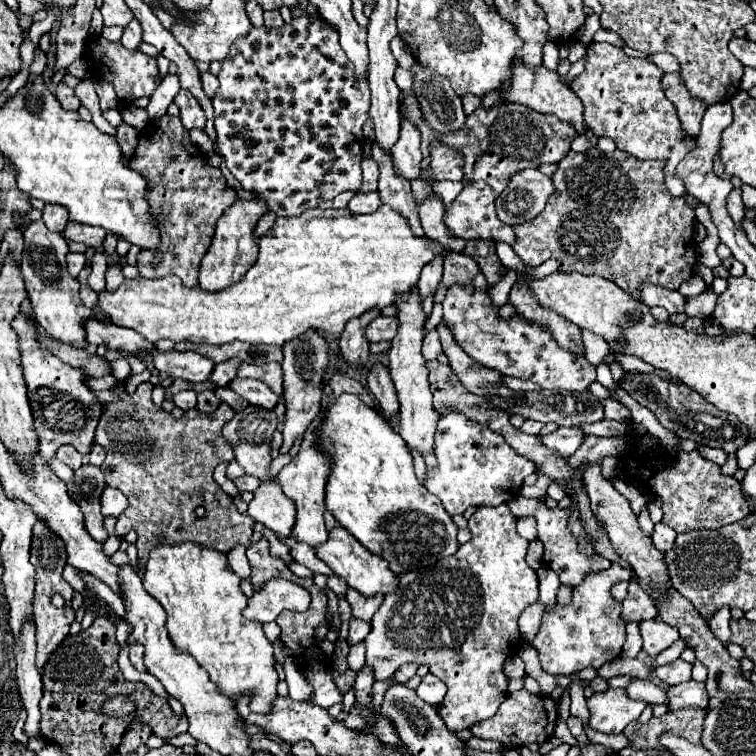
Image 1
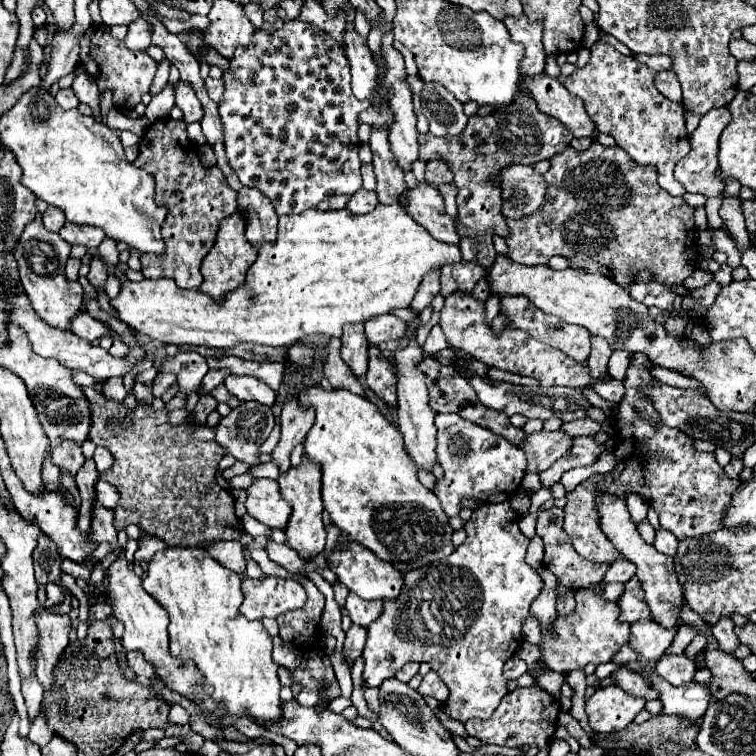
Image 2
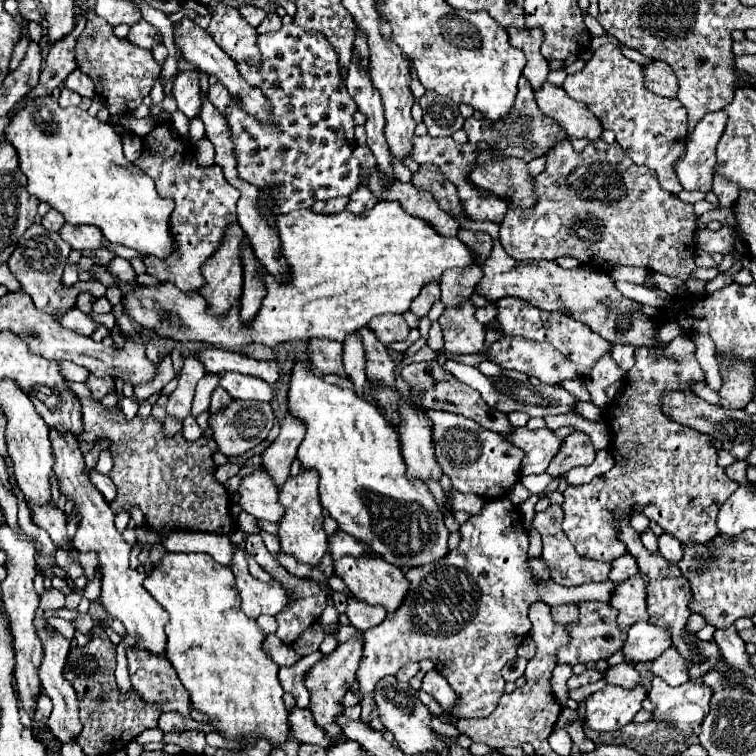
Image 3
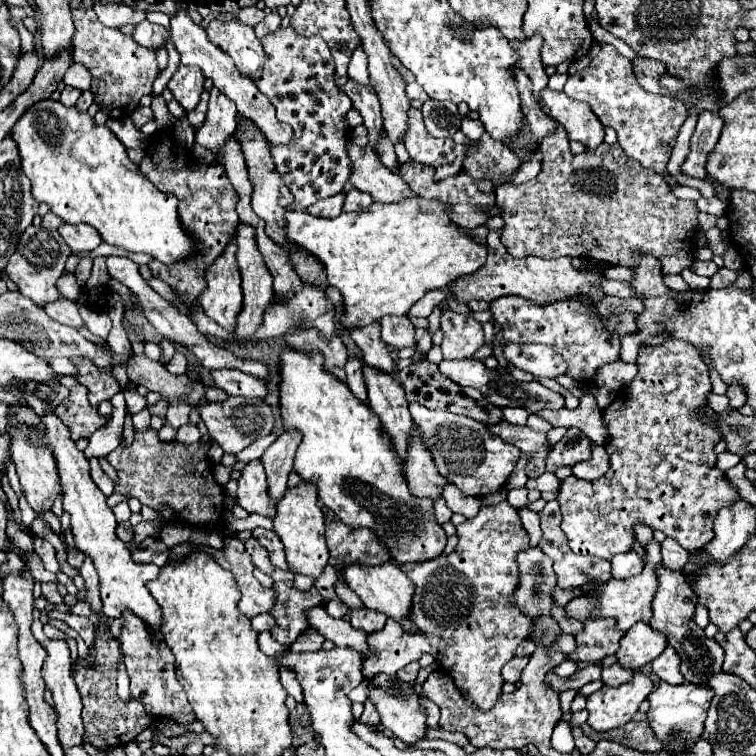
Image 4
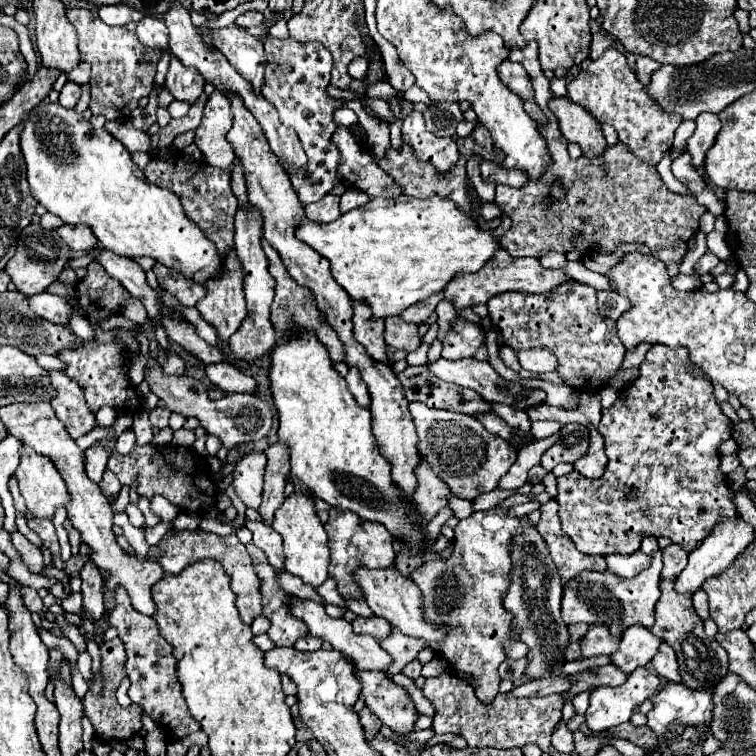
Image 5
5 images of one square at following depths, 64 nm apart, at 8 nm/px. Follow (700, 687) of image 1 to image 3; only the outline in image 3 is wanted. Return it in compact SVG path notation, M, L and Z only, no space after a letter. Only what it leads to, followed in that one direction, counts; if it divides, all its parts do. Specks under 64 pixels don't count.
M654 676L648 692L650 702L656 706L652 720L664 720L666 724L672 724L672 728L680 728L680 732L684 732L684 736L688 736L692 742L696 728L702 724L710 708L710 696L712 688L700 680L688 680L682 686L670 686L662 678Z

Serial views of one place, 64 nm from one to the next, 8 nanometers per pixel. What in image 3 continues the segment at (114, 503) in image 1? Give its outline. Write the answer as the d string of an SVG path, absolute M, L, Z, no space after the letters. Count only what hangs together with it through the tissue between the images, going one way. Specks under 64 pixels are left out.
M92 468L90 480L92 480L92 484L98 488L98 492L102 492L102 496L106 498L106 502L112 502L112 500L116 498L114 482L112 482L108 476L104 476L104 474L100 474L96 468Z

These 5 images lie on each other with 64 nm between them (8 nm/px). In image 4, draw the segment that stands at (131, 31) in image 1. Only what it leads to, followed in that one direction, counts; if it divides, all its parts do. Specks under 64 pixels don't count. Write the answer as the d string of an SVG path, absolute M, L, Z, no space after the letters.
M142 20L140 24L136 24L136 30L132 34L132 38L142 44L142 46L148 46L148 48L164 48L166 44L166 36L168 36L168 30L164 26L158 26L158 24L152 24L148 20Z

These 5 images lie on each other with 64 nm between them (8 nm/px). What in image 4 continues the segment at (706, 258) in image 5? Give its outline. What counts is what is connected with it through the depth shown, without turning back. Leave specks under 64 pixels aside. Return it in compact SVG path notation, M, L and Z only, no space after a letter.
M696 260L696 262L692 264L692 270L694 270L696 274L700 274L700 276L714 276L714 274L718 272L718 266L714 264L714 260L706 260L706 262Z

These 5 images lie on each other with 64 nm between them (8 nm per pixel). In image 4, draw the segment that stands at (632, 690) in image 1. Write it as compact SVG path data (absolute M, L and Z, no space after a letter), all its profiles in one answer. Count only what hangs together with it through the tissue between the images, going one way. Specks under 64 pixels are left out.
M612 664L610 668L602 668L602 682L606 686L620 686L620 684L628 682L632 676L634 676L634 672L622 668L620 664Z

